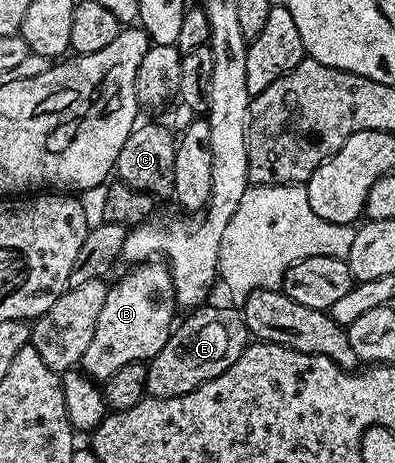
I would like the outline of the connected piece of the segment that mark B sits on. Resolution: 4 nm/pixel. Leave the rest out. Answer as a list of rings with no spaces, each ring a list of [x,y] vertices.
[[[150,259],[134,269],[137,269],[134,273],[109,285],[103,312],[99,314],[99,327],[95,327],[95,339],[91,339],[87,351],[83,351],[80,368],[98,383],[111,379],[111,375],[115,375],[119,367],[127,367],[127,363],[152,361],[159,351],[163,351],[175,325],[173,316],[179,309],[175,304],[177,292],[168,264]]]

